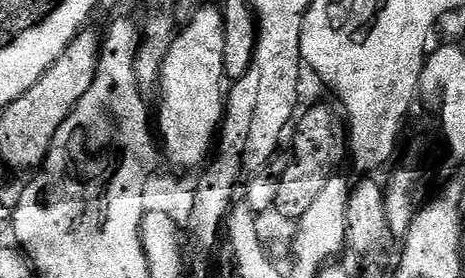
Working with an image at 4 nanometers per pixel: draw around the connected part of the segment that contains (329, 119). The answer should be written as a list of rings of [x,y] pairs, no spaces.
[[[324,104],[306,108],[299,113],[294,124],[296,137],[292,140],[292,152],[296,155],[296,161],[291,161],[287,165],[282,175],[283,179],[280,180],[281,184],[275,185],[274,209],[278,214],[285,215],[288,220],[293,222],[299,220],[302,214],[306,214],[306,210],[310,210],[310,202],[314,202],[314,198],[318,198],[322,186],[337,171],[336,163],[343,156],[345,159],[346,156],[346,132],[342,124],[340,128],[335,114]]]

